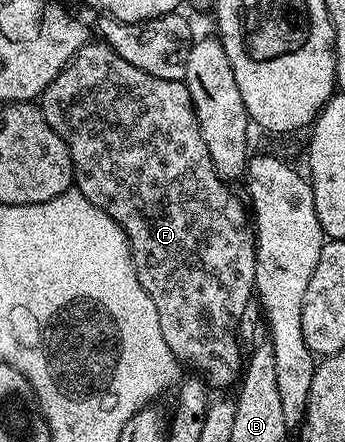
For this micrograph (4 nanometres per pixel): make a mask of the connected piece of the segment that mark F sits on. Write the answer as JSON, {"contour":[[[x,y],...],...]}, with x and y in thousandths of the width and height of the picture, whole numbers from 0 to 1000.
{"contour":[[[267,88],[203,131],[194,152],[165,170],[157,188],[145,188],[145,197],[128,201],[110,235],[116,249],[133,260],[133,278],[145,278],[145,287],[157,287],[157,296],[183,314],[203,342],[217,425],[229,428],[241,446],[261,450],[261,459],[272,459],[272,468],[307,477],[307,486],[319,486],[319,495],[330,495],[330,505],[342,505],[342,514],[354,514],[371,543],[388,613],[400,622],[400,640],[412,640],[412,658],[423,658],[423,667],[435,667],[435,676],[446,676],[446,695],[458,695],[458,731],[470,731],[470,767],[481,767],[481,785],[493,785],[493,794],[507,803],[513,817],[525,821],[548,817],[568,833],[559,837],[588,853],[617,882],[661,885],[661,878],[670,882],[687,869],[701,844],[701,799],[696,808],[701,781],[687,765],[684,742],[713,686],[733,679],[736,672],[742,550],[733,529],[713,516],[710,457],[704,452],[696,457],[672,439],[675,421],[641,405],[620,387],[614,362],[597,342],[597,319],[586,314],[586,296],[574,287],[551,206],[533,195],[530,183],[458,179],[423,161],[400,161],[400,152],[388,152],[388,143],[365,143],[365,133],[339,124],[304,93]]]}

